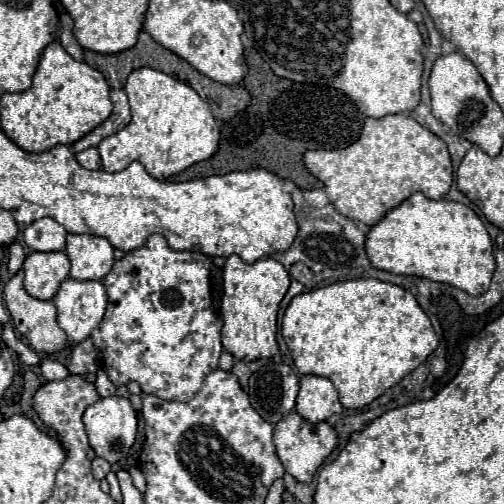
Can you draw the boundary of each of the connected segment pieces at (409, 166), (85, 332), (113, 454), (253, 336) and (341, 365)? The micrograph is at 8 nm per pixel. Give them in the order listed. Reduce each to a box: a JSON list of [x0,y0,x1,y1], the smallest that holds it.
[[304,115,452,227],[54,279,106,343],[84,397,138,463],[220,255,290,361],[282,279,438,409]]

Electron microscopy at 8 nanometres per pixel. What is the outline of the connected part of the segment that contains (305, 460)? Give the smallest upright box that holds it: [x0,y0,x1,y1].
[274,411,338,483]

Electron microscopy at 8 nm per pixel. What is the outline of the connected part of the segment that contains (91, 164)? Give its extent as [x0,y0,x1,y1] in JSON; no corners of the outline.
[76,147,102,169]

